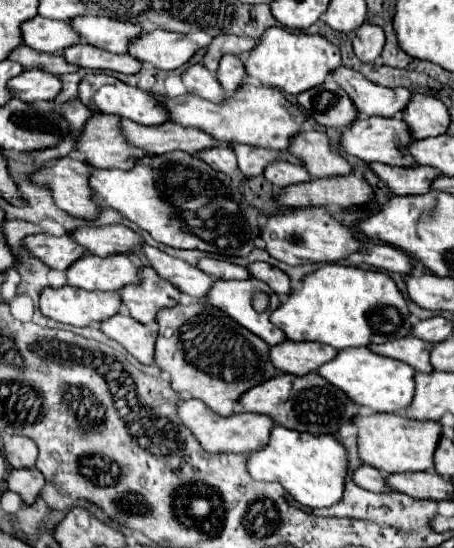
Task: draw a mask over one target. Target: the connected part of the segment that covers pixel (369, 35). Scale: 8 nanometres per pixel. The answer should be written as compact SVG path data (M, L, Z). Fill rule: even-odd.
M365 22L365 24L361 24L359 30L355 30L355 36L353 36L351 44L353 44L353 52L359 60L373 62L385 46L383 28Z

